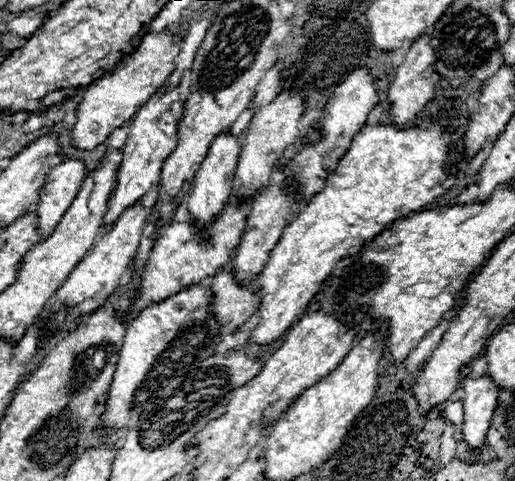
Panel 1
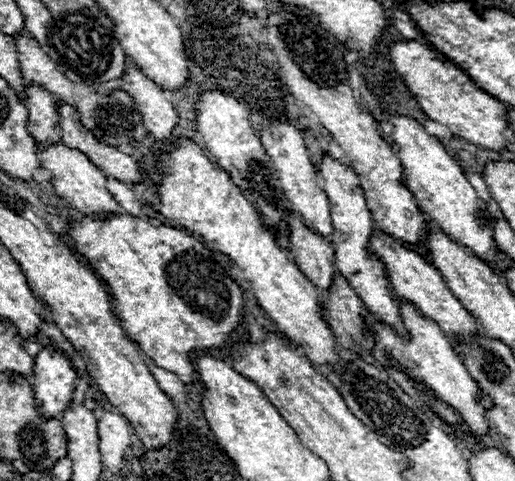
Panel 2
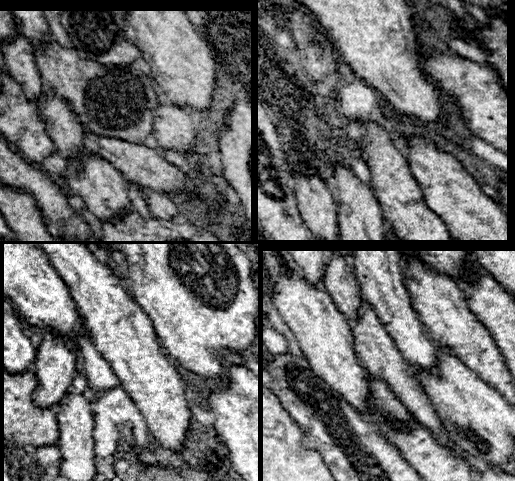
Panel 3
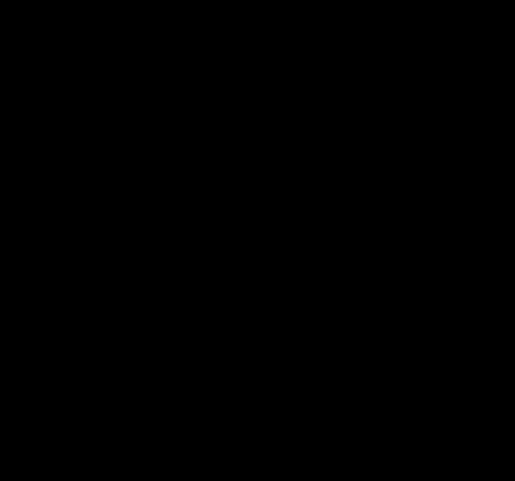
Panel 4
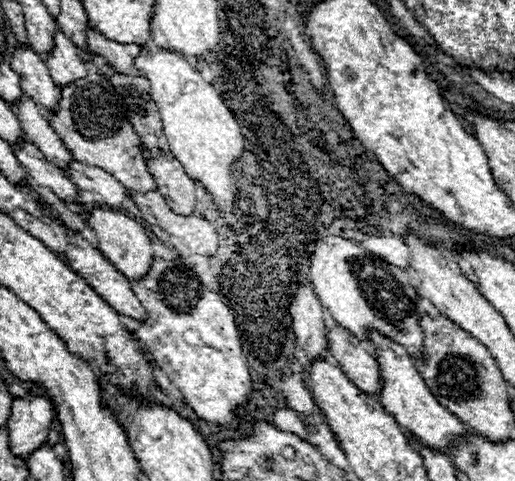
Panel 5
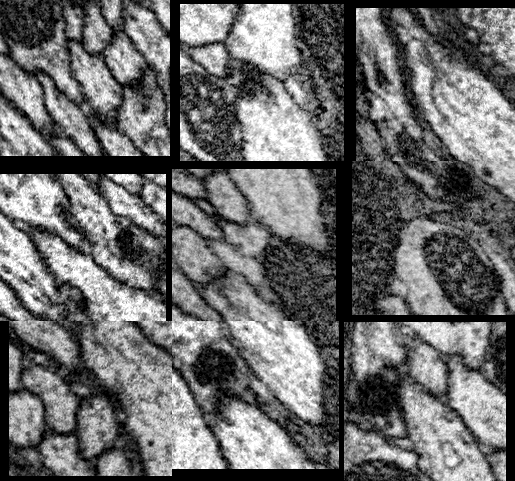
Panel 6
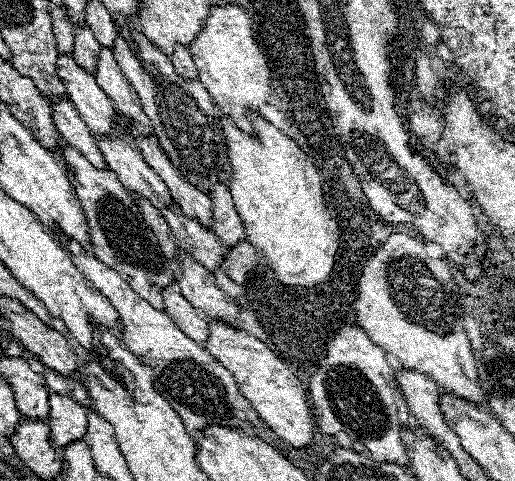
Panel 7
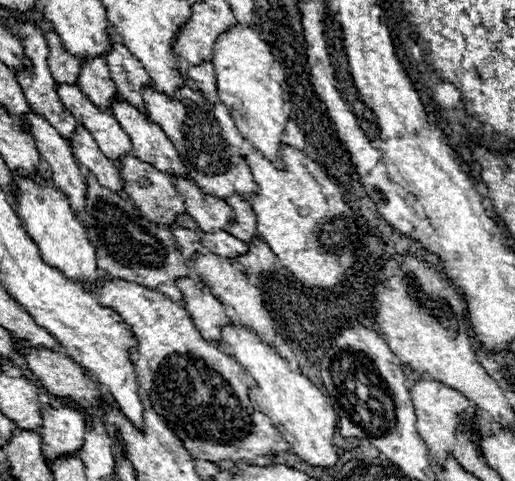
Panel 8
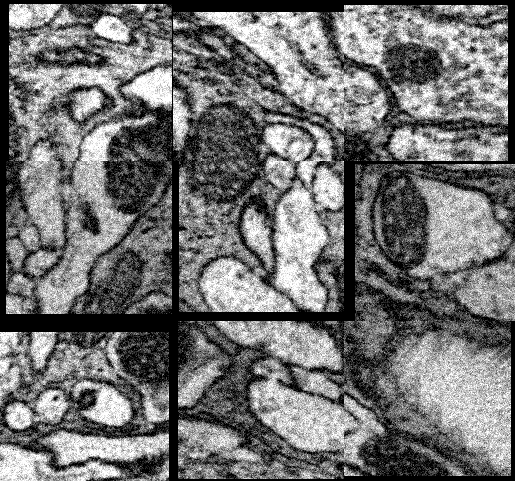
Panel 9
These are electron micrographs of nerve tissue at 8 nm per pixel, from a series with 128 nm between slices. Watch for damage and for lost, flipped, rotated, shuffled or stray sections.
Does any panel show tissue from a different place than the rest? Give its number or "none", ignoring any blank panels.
9

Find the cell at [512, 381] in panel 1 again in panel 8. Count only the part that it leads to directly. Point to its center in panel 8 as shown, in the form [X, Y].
[63, 426]

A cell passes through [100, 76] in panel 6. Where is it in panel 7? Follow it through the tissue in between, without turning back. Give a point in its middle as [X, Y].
[84, 93]

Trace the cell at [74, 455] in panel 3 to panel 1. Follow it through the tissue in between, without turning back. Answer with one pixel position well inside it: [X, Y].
[479, 392]

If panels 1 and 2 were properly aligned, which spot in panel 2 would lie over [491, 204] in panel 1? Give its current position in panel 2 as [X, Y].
[78, 201]

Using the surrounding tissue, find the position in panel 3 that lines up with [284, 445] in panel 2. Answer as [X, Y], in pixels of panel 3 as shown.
[280, 436]

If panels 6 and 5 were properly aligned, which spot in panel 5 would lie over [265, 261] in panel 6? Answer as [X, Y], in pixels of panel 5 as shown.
[218, 272]

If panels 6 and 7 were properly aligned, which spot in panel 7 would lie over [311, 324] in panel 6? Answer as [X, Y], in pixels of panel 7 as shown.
[276, 342]

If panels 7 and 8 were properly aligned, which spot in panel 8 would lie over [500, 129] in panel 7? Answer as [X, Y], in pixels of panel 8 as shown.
[495, 125]

